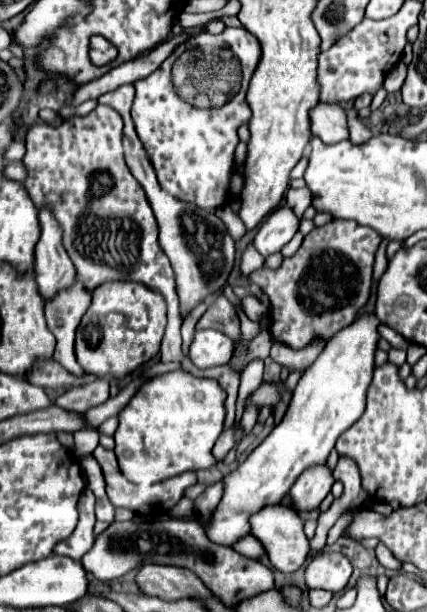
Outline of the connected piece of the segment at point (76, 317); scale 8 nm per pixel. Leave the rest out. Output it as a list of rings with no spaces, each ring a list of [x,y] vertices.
[[[76,281],[66,291],[60,291],[56,299],[46,303],[48,329],[56,335],[54,359],[66,371],[72,371],[74,375],[84,373],[74,355],[74,335],[76,335],[76,327],[80,325],[82,315],[86,313],[90,305],[90,299],[92,295],[84,287],[80,287],[80,283]]]

